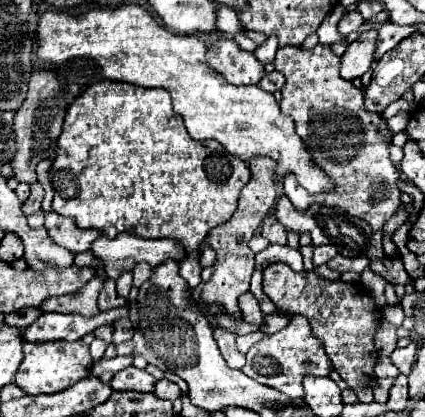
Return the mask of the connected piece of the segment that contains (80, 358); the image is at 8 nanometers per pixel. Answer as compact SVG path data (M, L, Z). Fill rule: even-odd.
M82 341L76 343L24 343L24 361L16 373L16 385L22 387L28 395L40 393L58 393L80 379L88 377L92 369L92 357L88 347Z

